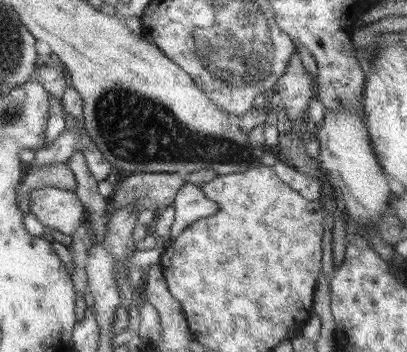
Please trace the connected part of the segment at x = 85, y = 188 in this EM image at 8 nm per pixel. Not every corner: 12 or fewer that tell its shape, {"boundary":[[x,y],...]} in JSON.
{"boundary":[[82,152],[66,164],[95,240],[108,229],[109,202],[97,190]]}

